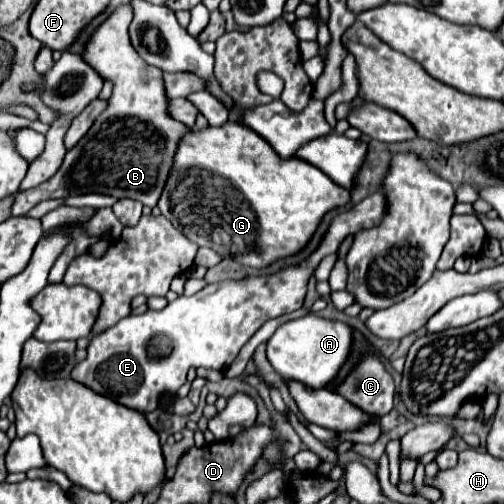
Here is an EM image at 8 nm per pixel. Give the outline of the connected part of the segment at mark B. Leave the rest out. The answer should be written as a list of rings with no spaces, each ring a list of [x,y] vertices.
[[[121,5],[91,37],[83,59],[105,79],[113,81],[107,109],[97,117],[87,135],[67,151],[59,171],[45,183],[17,191],[11,215],[27,215],[45,199],[71,197],[81,193],[107,193],[129,197],[147,207],[155,207],[171,173],[179,139],[191,131],[167,115],[167,93],[163,91],[163,71],[143,63],[129,43],[127,27],[133,19],[131,5]]]

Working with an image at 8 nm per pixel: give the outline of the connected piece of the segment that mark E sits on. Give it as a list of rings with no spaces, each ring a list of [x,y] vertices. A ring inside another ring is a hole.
[[[377,191],[357,203],[351,211],[335,217],[321,245],[303,265],[285,269],[283,273],[271,277],[247,277],[241,281],[213,283],[191,297],[177,297],[161,311],[147,309],[143,315],[131,315],[119,321],[115,327],[91,337],[87,357],[73,367],[71,379],[129,409],[137,409],[141,413],[155,411],[163,393],[177,393],[187,381],[189,367],[227,369],[239,349],[265,321],[301,309],[307,279],[319,261],[325,255],[335,253],[347,235],[379,225],[385,213],[385,193]]]

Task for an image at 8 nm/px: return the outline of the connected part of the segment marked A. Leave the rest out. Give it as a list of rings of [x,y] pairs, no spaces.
[[[303,315],[281,325],[267,341],[267,359],[287,379],[307,383],[309,387],[327,387],[347,363],[353,347],[353,329],[341,321]]]

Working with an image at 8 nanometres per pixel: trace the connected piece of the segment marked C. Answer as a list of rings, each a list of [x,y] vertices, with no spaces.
[[[375,355],[365,357],[355,371],[337,387],[337,393],[373,415],[387,415],[393,409],[395,383]]]

